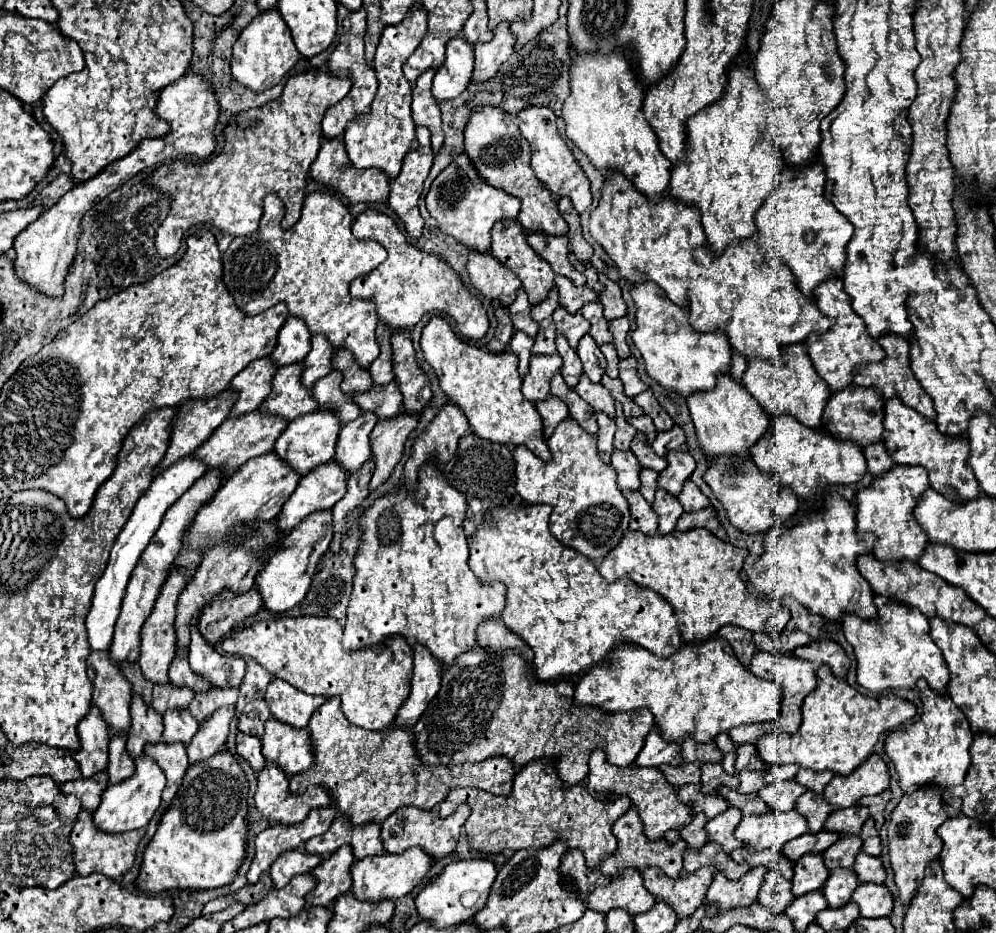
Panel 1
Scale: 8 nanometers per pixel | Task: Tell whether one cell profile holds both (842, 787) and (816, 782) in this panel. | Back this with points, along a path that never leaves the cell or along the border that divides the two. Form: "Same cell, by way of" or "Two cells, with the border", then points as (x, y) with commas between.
Two cells, with the border (822, 794), (824, 792), (824, 789), (829, 785), (829, 782), (833, 779), (833, 776), (835, 776), (835, 774)

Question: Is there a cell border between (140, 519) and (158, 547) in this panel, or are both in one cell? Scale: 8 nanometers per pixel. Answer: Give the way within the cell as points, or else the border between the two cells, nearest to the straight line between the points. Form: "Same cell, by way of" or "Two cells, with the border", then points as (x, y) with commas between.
Two cells, with the border (125, 591), (143, 550), (149, 545), (151, 538), (153, 538), (157, 528), (161, 525), (165, 512), (187, 491)

